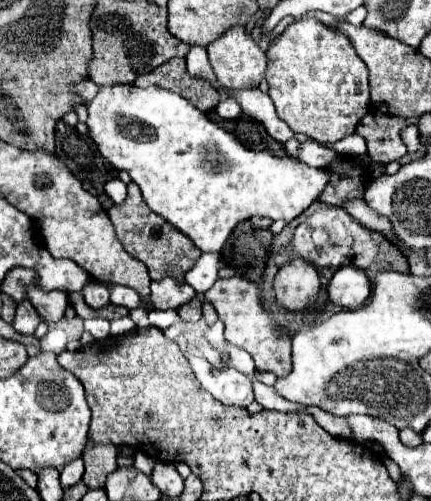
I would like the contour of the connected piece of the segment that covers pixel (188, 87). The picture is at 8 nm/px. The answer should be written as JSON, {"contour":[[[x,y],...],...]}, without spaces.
{"contour":[[[173,58],[161,66],[157,66],[149,74],[139,76],[135,80],[135,84],[139,88],[147,88],[151,84],[167,88],[175,94],[181,94],[189,102],[193,102],[193,106],[197,106],[197,110],[201,110],[201,112],[211,112],[221,100],[219,92],[215,88],[211,88],[205,80],[189,76],[183,58]]]}

